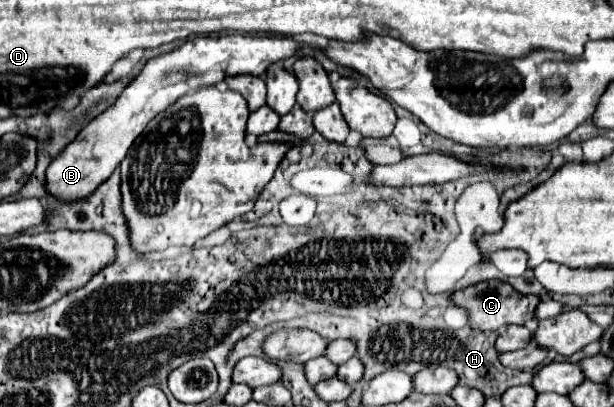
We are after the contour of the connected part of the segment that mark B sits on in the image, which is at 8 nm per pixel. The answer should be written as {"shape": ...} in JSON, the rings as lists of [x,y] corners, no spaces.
{"shape":[[[221,35],[221,37],[191,37],[181,47],[153,57],[145,63],[139,75],[123,89],[117,101],[97,115],[87,127],[79,131],[73,143],[69,143],[61,155],[53,159],[47,169],[47,189],[51,195],[63,201],[85,199],[95,187],[99,187],[115,167],[125,159],[131,143],[143,133],[147,123],[161,111],[173,105],[179,97],[201,87],[211,87],[229,75],[263,75],[271,63],[283,63],[295,51],[299,43],[291,37],[257,37],[257,35]]]}

